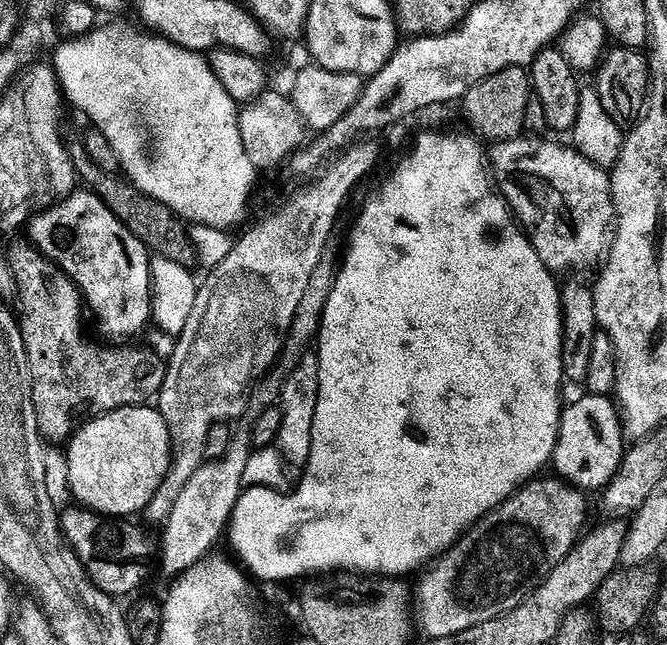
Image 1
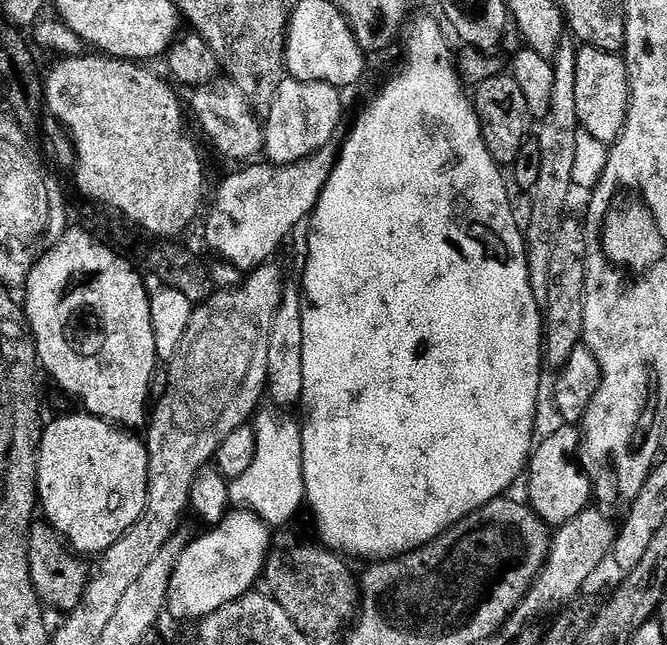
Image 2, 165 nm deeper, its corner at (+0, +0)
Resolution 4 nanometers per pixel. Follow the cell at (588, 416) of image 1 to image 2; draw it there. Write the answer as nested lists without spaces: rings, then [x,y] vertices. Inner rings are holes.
[[[561,426],[557,428],[555,432],[551,432],[546,439],[539,441],[539,443],[535,445],[534,451],[530,457],[530,463],[526,468],[529,496],[527,499],[530,501],[532,511],[535,512],[541,520],[551,522],[556,526],[565,524],[568,520],[576,519],[578,513],[583,512],[585,508],[593,503],[592,489],[594,489],[594,483],[591,476],[584,471],[581,461],[578,459],[582,436],[577,429],[575,432],[572,428],[575,427]]]

